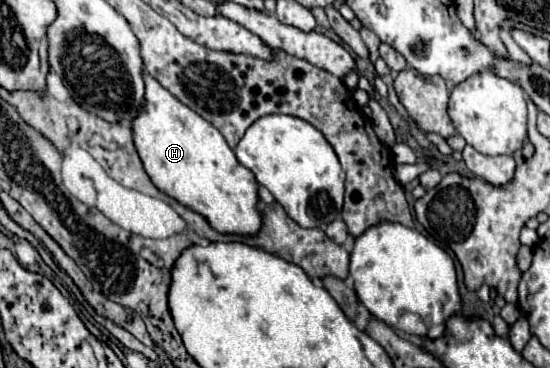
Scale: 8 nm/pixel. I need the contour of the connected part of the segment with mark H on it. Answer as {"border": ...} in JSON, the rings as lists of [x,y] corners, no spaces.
{"border":[[[143,73],[143,79],[145,107],[143,115],[133,123],[133,139],[155,187],[203,215],[219,233],[257,235],[259,227],[263,227],[263,213],[259,209],[259,183],[255,175],[239,165],[233,149],[211,123],[175,99],[149,73]]]}

